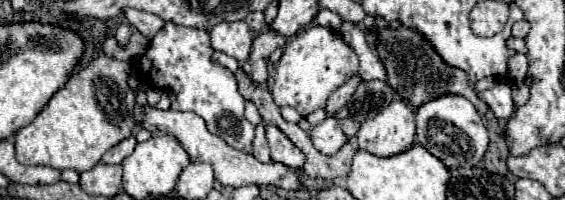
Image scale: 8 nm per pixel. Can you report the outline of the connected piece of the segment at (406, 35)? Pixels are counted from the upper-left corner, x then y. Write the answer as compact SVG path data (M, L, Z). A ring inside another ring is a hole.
M399 27L397 31L395 29L377 29L377 33L379 33L379 39L381 39L379 45L377 45L377 51L379 51L379 57L381 57L383 65L385 65L385 69L387 69L389 85L401 97L411 99L413 109L417 109L421 103L427 103L427 101L443 95L443 93L459 93L459 95L471 99L475 109L481 115L487 113L489 107L471 89L465 71L445 65L441 61L441 57L433 51L433 47L417 31L407 29L407 27Z

